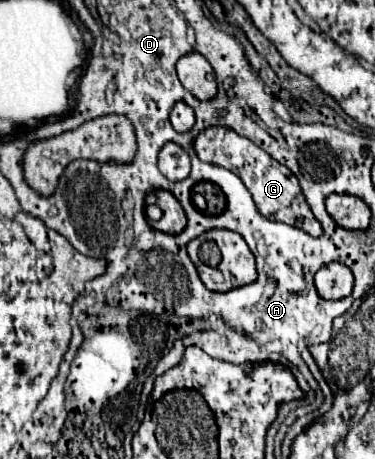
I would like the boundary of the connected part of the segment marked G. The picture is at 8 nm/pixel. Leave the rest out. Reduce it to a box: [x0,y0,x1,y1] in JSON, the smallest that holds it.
[195,127,323,237]

